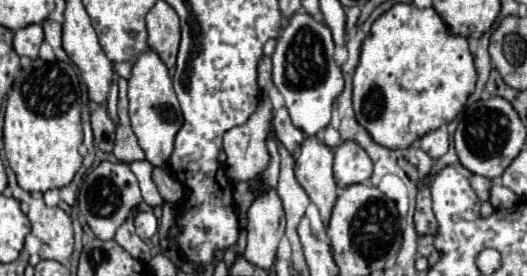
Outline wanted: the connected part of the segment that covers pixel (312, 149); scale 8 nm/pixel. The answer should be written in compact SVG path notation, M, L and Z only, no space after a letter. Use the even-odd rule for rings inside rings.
M307 137L297 155L295 175L307 191L311 203L317 205L323 223L329 223L331 209L337 199L337 183L333 177L333 151L317 137Z

